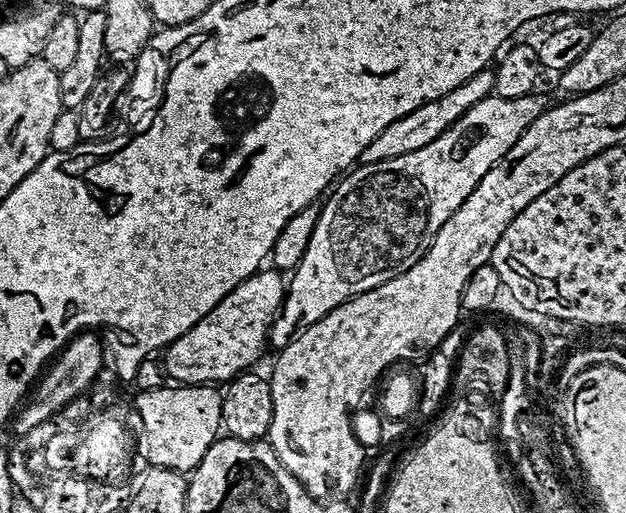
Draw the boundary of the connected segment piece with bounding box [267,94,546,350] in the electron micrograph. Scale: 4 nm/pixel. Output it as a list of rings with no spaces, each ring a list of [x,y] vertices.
[[[529,94],[522,98],[490,95],[470,106],[470,110],[459,116],[445,132],[438,134],[434,142],[426,142],[422,150],[410,150],[410,154],[402,154],[398,158],[373,164],[361,163],[353,167],[331,189],[332,197],[323,201],[324,209],[319,209],[316,225],[310,234],[310,242],[298,266],[291,269],[284,303],[268,330],[267,343],[271,347],[273,344],[273,349],[276,350],[285,348],[293,336],[321,320],[326,313],[344,304],[350,297],[382,286],[390,282],[390,278],[401,276],[403,272],[410,270],[410,266],[417,264],[432,245],[432,239],[438,234],[440,227],[452,217],[453,212],[460,209],[462,202],[476,189],[480,179],[516,145],[521,134],[545,112],[546,103],[544,104],[542,97],[536,95]]]

